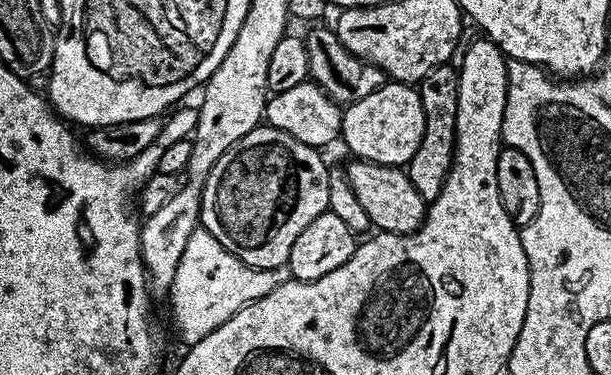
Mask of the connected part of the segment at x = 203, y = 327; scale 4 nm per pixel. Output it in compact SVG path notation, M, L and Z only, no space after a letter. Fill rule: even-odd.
M197 228L186 240L186 250L178 264L174 284L170 291L172 298L172 318L176 321L176 330L184 344L191 344L210 336L230 316L250 305L254 300L274 292L284 282L289 281L290 271L287 265L273 270L259 270L248 266L238 256L231 254L210 232Z

